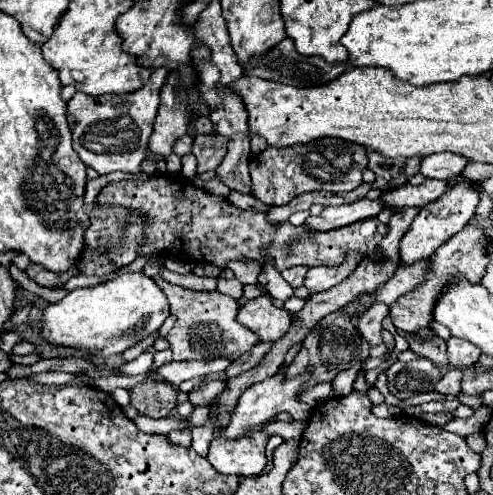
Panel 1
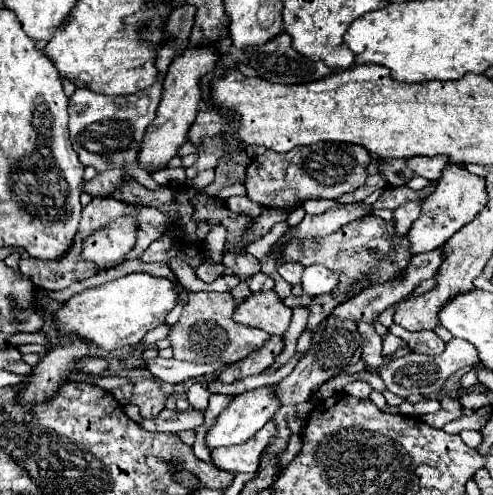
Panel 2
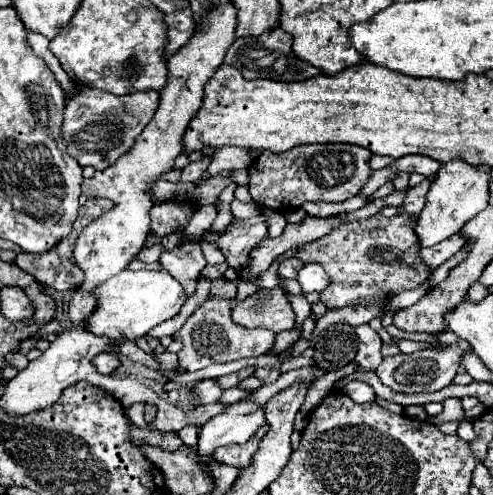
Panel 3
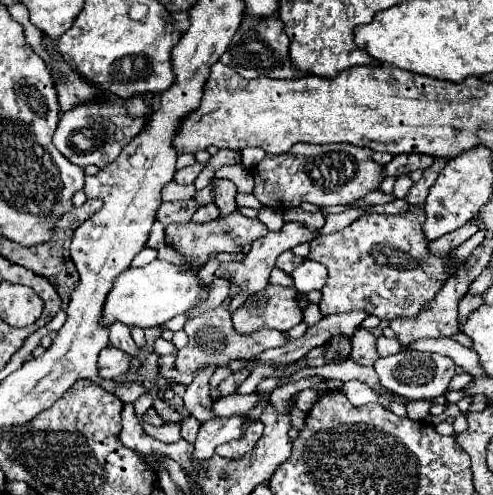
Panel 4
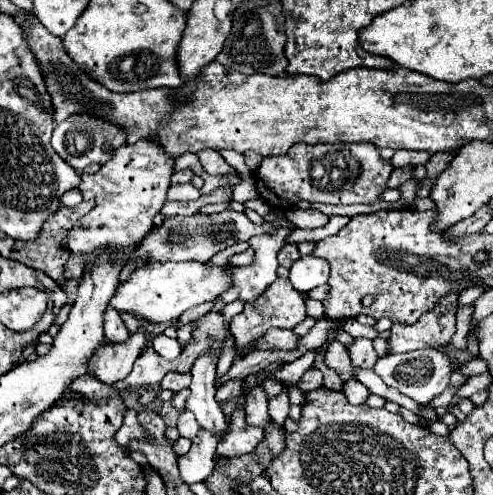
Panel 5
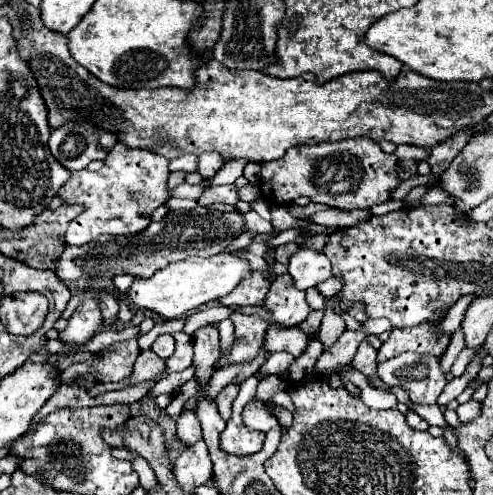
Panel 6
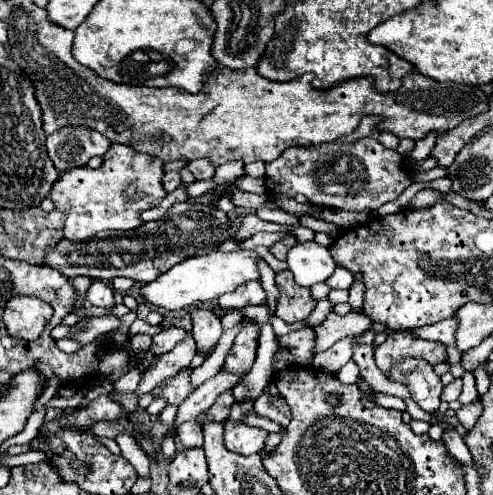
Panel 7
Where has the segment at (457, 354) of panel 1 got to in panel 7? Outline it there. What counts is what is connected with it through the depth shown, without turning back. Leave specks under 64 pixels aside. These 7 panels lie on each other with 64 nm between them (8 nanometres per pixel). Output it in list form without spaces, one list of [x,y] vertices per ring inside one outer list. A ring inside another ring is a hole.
[[[404,360],[392,368],[392,380],[408,386],[412,400],[426,412],[436,412],[440,406],[442,382],[434,374],[432,366],[424,360]]]

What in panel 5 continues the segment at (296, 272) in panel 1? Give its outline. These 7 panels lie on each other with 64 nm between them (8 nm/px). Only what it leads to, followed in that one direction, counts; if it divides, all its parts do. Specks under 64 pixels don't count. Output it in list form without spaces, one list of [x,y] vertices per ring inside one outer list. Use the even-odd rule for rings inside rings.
[[[286,244],[286,246],[278,252],[278,262],[280,262],[280,266],[284,266],[284,268],[290,268],[292,262],[296,262],[298,258],[300,258],[300,252],[298,252],[296,244]]]

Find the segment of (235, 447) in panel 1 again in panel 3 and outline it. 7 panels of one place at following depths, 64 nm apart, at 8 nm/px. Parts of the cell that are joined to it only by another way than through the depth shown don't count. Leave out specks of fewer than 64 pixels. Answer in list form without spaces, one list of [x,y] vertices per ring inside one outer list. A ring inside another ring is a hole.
[[[264,424],[264,426],[258,428],[258,432],[254,432],[254,434],[250,436],[248,442],[244,442],[244,444],[230,444],[230,446],[220,446],[220,448],[216,448],[214,458],[216,458],[218,462],[222,462],[222,464],[236,466],[236,468],[244,468],[244,466],[250,462],[252,452],[256,452],[258,442],[262,440],[262,436],[264,436],[266,432],[268,432],[268,426]]]

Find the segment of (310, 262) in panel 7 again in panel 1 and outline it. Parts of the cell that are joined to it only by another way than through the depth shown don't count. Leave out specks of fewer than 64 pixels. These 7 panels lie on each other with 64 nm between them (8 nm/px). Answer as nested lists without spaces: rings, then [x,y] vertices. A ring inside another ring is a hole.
[[[348,254],[346,262],[344,262],[340,268],[328,268],[328,266],[308,268],[304,286],[308,288],[310,294],[330,290],[330,288],[334,288],[336,284],[340,284],[342,280],[346,280],[346,276],[352,274],[352,270],[356,270],[356,266],[360,264],[360,260],[362,260],[360,254]]]

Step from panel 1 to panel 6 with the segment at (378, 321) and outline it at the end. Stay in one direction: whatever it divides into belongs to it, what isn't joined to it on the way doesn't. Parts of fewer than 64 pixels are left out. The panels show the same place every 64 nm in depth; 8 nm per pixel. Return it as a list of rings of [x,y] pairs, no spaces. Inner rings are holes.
[[[364,340],[360,346],[358,346],[358,350],[356,350],[356,356],[354,356],[354,360],[352,360],[352,366],[358,370],[358,372],[362,372],[364,376],[368,376],[368,378],[372,378],[372,376],[378,376],[378,372],[376,372],[376,350]]]

